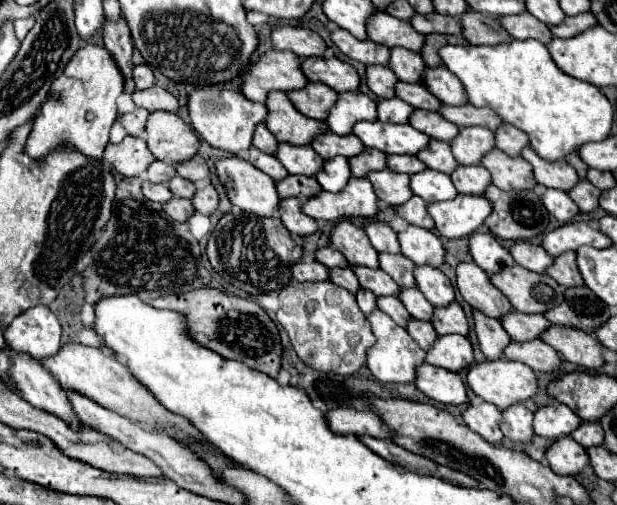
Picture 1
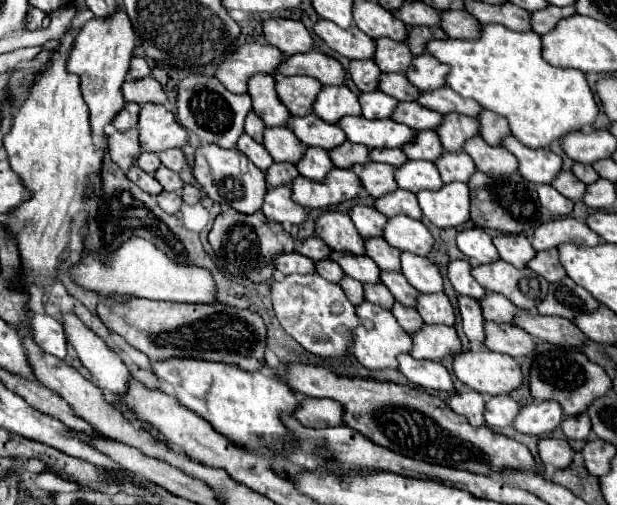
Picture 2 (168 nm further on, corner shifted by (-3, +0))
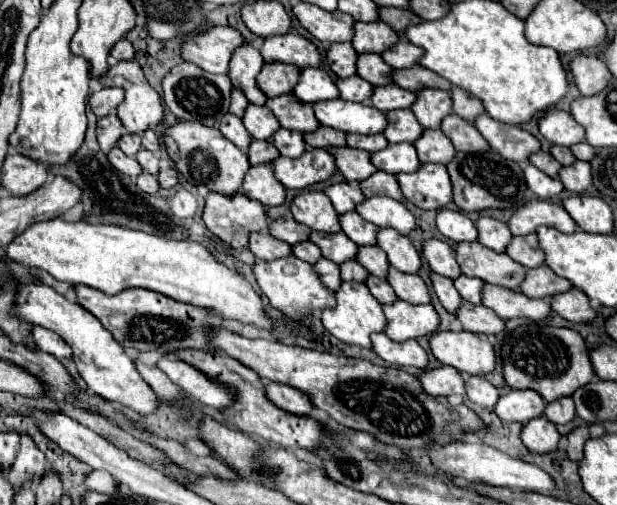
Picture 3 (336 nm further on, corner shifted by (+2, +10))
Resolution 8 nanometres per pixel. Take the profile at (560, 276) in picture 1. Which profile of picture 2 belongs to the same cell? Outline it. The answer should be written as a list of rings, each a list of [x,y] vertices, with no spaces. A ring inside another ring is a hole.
[[[551,248],[551,250],[545,250],[545,252],[537,252],[535,260],[531,260],[527,266],[533,272],[541,274],[549,282],[559,282],[559,280],[563,280],[567,276],[565,268],[559,262],[559,250],[557,248]]]

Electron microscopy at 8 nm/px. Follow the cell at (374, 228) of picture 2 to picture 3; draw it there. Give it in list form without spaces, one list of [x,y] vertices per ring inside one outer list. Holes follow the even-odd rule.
[[[350,182],[332,184],[324,190],[324,194],[330,198],[330,202],[338,214],[352,212],[356,208],[356,204],[360,204],[360,200],[364,200],[364,194],[360,194],[360,188]]]

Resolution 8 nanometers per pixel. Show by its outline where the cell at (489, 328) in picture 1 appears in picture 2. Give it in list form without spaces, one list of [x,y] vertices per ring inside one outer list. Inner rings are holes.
[[[459,296],[459,314],[463,320],[463,330],[471,342],[485,342],[485,318],[477,300]]]

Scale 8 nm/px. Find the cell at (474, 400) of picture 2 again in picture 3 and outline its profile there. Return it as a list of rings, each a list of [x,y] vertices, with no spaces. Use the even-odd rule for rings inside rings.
[[[438,366],[438,368],[426,368],[418,376],[422,388],[432,396],[448,396],[448,394],[460,394],[464,396],[464,380],[460,372],[452,366]]]

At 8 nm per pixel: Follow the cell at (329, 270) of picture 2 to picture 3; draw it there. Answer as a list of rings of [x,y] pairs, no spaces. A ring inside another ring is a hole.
[[[298,242],[292,246],[292,254],[308,264],[316,264],[318,258],[322,256],[320,254],[320,248],[316,248],[312,242]]]

